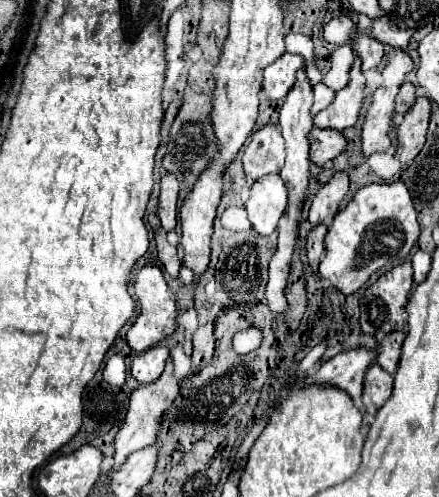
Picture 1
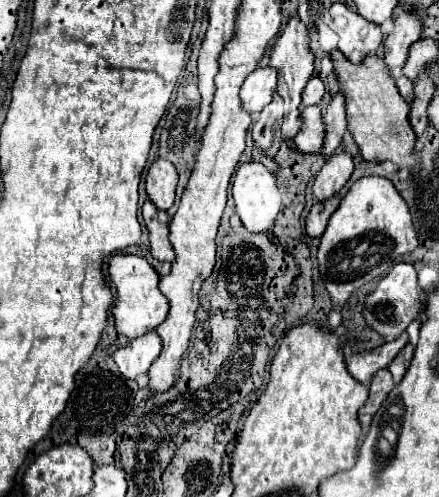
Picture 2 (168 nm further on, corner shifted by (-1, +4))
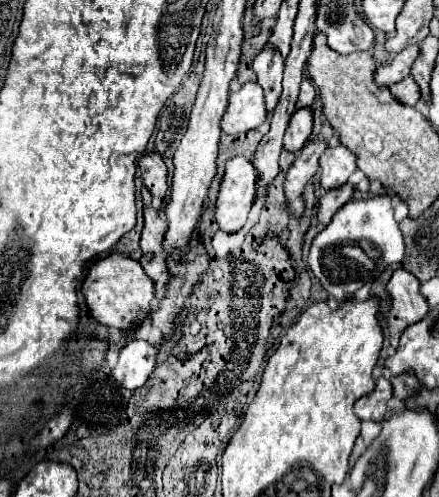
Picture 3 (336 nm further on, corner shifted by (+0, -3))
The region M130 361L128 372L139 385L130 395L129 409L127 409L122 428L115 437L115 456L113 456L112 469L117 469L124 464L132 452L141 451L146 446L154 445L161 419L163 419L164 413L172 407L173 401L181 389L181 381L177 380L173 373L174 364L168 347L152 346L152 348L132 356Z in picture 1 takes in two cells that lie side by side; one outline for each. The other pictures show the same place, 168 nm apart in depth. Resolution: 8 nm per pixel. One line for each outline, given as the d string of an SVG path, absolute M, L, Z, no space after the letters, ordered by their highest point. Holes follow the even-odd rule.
M152 346L144 352L135 354L130 358L128 372L138 384L149 384L157 380L164 372L165 364L168 363L170 350L165 346Z
M169 357L164 372L157 380L149 384L139 384L131 393L129 409L127 409L122 428L119 429L114 441L115 456L113 456L112 469L117 469L121 464L124 464L132 452L141 451L146 446L154 445L161 419L163 419L164 413L172 407L173 401L181 389L181 381L175 378L173 365L173 360Z

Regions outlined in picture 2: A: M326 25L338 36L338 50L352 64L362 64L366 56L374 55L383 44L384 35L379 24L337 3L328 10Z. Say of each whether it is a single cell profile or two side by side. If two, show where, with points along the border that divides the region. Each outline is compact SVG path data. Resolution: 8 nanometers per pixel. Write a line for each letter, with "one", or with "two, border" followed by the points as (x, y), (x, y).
A: one

